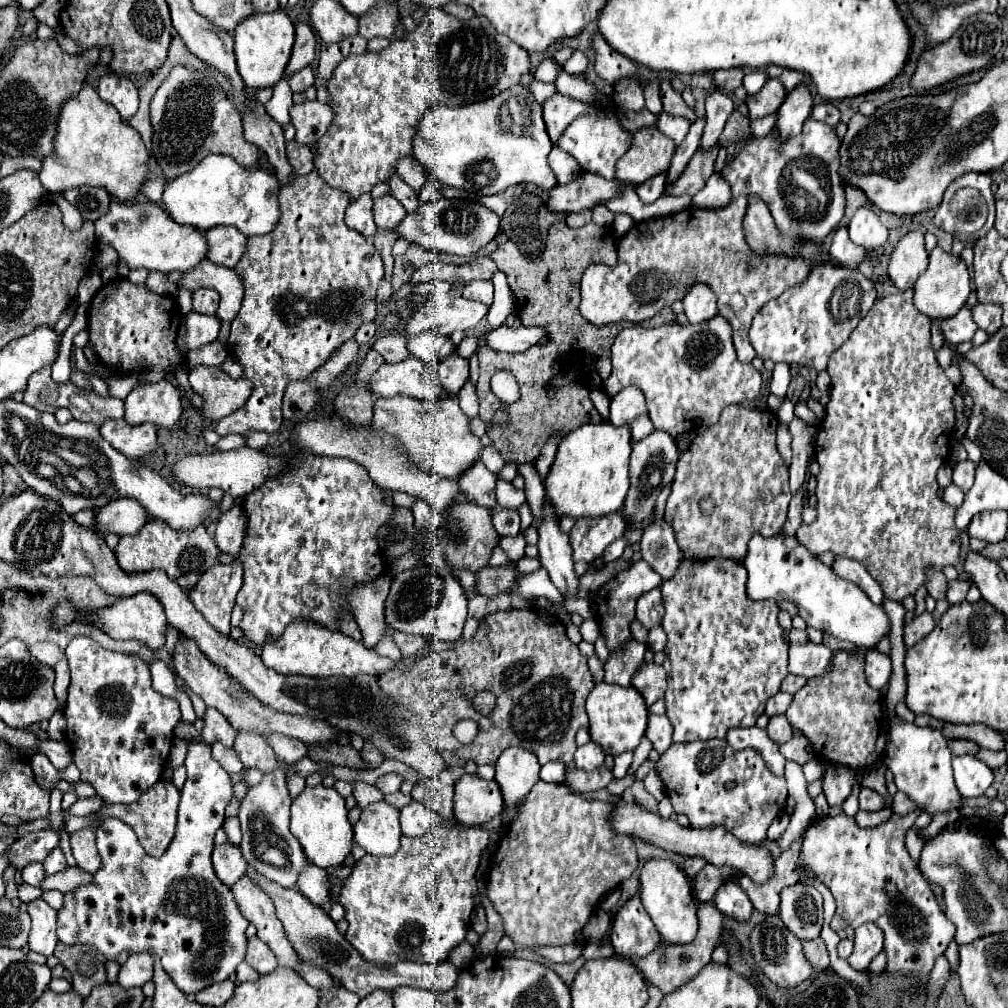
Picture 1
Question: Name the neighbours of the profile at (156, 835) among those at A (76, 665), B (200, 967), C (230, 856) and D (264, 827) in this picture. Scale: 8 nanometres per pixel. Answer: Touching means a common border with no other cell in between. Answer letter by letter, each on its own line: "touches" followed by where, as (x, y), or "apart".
A: touches (139, 797)
B: touches (137, 835)
C: apart
D: apart

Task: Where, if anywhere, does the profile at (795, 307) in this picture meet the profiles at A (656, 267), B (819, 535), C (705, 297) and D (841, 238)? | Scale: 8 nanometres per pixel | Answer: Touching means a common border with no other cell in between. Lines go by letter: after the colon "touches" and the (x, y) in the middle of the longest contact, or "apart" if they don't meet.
A: touches (766, 304)
B: touches (849, 335)
C: apart
D: touches (845, 266)

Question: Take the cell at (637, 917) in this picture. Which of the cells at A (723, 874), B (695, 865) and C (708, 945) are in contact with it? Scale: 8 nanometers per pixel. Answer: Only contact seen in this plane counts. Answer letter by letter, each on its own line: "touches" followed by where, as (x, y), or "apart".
A: apart
B: apart
C: touches (647, 953)

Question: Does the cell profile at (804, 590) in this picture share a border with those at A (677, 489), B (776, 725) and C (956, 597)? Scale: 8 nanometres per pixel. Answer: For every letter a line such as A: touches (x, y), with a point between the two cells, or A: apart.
A: touches (752, 536)
B: apart
C: apart

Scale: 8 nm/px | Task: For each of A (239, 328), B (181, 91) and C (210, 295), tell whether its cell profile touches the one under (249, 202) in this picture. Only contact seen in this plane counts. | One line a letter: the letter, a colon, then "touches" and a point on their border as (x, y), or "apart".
A: touches (278, 216)
B: touches (219, 154)
C: apart

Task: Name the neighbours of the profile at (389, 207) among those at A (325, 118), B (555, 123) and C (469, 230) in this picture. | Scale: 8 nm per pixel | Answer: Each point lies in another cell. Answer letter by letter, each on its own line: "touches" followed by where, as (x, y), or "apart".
A: apart
B: apart
C: touches (402, 220)

